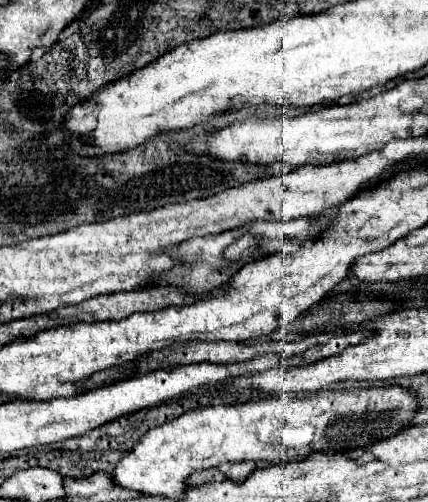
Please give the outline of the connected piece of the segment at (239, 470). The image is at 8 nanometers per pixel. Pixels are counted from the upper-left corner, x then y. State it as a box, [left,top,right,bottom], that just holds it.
[218,462,256,482]

